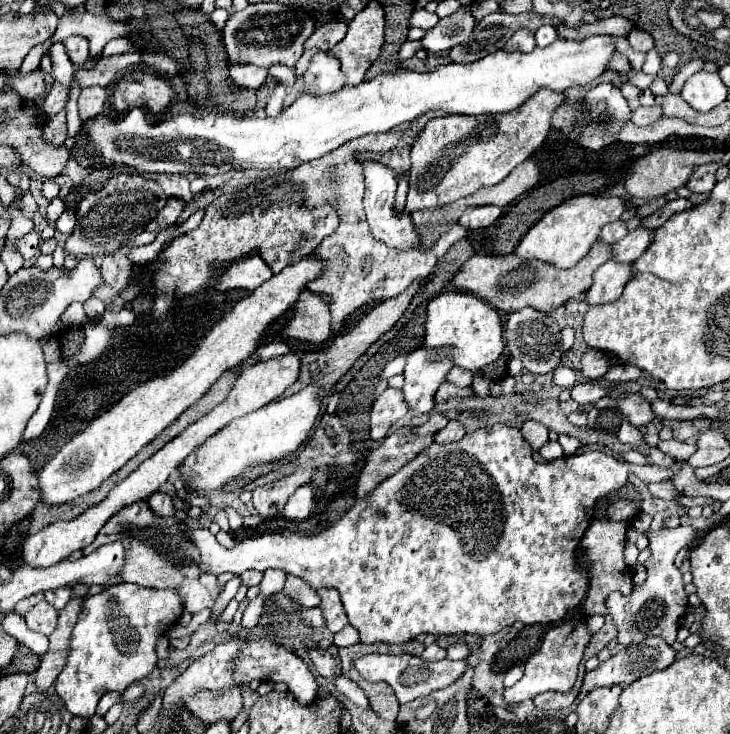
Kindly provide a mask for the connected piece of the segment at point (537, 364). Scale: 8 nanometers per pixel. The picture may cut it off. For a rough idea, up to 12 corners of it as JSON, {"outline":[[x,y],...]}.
{"outline":[[534,308],[512,312],[504,340],[532,374],[564,356],[560,326]]}

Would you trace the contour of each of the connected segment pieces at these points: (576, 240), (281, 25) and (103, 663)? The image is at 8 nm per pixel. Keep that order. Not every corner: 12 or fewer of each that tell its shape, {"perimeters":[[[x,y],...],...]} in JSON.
{"perimeters":[[[592,194],[546,212],[518,256],[572,268],[626,200]],[[250,4],[224,26],[230,64],[294,66],[314,18]],[[178,592],[88,596],[56,692],[74,716],[146,678]]]}

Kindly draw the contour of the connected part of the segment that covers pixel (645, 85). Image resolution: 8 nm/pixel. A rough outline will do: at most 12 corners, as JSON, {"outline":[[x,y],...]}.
{"outline":[[632,72],[630,82],[639,89],[648,89],[653,75]]}

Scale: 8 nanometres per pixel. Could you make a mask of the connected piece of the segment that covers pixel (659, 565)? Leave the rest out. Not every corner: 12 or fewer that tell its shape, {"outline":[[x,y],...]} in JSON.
{"outline":[[698,530],[648,532],[644,584],[606,603],[622,646],[674,644],[688,608],[674,558]]}

